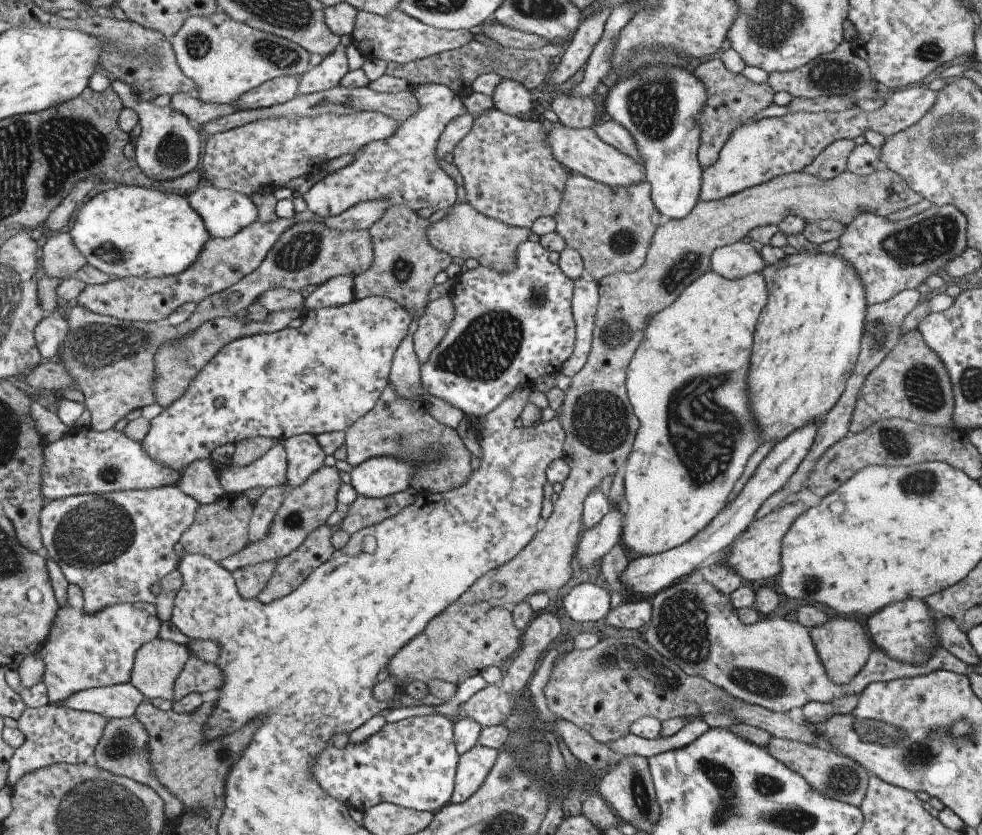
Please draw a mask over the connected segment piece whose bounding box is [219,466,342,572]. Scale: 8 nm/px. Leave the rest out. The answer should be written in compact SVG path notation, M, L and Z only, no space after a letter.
M321 467L312 472L301 486L290 489L283 497L274 514L268 533L260 541L249 543L234 555L224 558L219 566L229 572L260 562L277 561L293 552L305 540L307 534L321 525L337 508L336 492L342 485L339 471L335 467Z

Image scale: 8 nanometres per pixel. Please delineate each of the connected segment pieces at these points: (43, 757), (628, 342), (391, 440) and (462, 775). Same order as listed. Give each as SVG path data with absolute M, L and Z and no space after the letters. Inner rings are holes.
M49 704L45 706L35 707L34 709L26 707L25 710L16 718L17 728L24 734L24 741L19 748L13 749L13 754L8 762L7 782L13 786L21 776L25 773L51 766L57 763L67 763L74 765L75 763L83 763L94 751L95 745L101 738L102 730L107 718L89 711L80 711L67 707L54 707Z
M880 167L868 175L856 175L845 170L833 178L821 180L803 171L781 175L767 182L758 184L731 196L716 201L697 201L691 211L683 218L662 220L651 237L644 263L633 272L618 272L598 280L598 307L592 330L592 343L585 364L573 376L569 388L564 392L564 399L558 412L558 423L564 432L564 443L561 456L568 466L568 475L561 483L561 491L552 504L551 514L540 523L534 537L509 562L486 572L479 577L459 598L466 607L478 602L489 605L500 605L512 608L527 596L535 592L556 591L571 576L571 558L576 554L577 538L583 530L581 513L585 497L595 491L605 476L614 476L623 472L626 460L632 451L634 436L638 427L632 408L628 404L626 393L626 368L642 339L649 319L660 310L667 308L684 286L693 282L700 274L710 270L710 253L716 248L733 244L747 235L755 227L777 225L788 214L802 218L804 221L831 219L843 226L849 224L853 217L862 212L870 212L879 216L887 216L891 212L901 210L921 200L921 195L912 191L906 182L893 171Z
M389 384L382 390L371 410L368 410L367 414L364 414L346 428L344 432L344 445L346 462L352 467L375 455L395 455L399 458L405 457L408 461L415 463L416 474L410 482L410 488L413 488L416 493L444 493L453 490L463 486L472 473L471 467L469 467L470 453L467 449L464 449L463 443L455 429L442 425L440 422L432 419L420 405L420 400L410 401L409 399L397 397ZM425 457L435 457L436 460L431 463L430 461L425 461Z
M475 744L467 752L458 755L451 803L467 800L482 785L497 758L497 753L495 749Z

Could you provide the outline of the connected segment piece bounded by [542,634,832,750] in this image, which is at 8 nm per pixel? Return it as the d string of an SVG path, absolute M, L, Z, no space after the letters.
M619 634L619 638L603 637L597 644L585 650L565 649L552 664L549 679L542 691L547 708L555 716L585 730L597 742L604 744L626 737L630 733L630 724L643 717L653 717L663 722L667 719L699 713L700 715L727 714L729 718L735 718L738 723L768 732L771 737L791 739L795 742L821 747L823 750L832 750L808 728L809 724L790 721L785 714L768 711L759 705L749 705L732 697L703 677L686 675L676 664L655 652L642 636L637 638L635 634Z

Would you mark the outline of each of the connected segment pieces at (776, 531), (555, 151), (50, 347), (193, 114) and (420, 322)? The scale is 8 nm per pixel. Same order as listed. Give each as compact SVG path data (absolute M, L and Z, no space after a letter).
M801 501L787 503L785 506L771 511L769 514L762 516L760 519L753 519L749 526L735 540L726 547L718 556L718 564L723 565L732 573L735 573L743 580L769 580L775 574L779 574L780 569L780 544L786 530L791 526L791 523L798 517L800 512L805 510Z
M547 124L546 138L552 157L560 162L564 168L572 173L579 173L585 178L597 181L610 187L630 187L638 185L644 180L643 166L628 154L622 153L615 147L601 142L591 128L572 129L561 124Z
M56 310L52 311L34 326L32 333L42 360L54 360L59 353L60 342L68 333L67 320L63 320Z
M179 92L176 96L174 95L169 108L175 112L179 112L179 114L183 115L194 125L202 125L219 116L237 112L234 105L201 102L201 100L196 99L194 96L183 94L183 92Z
M449 296L440 297L426 304L423 314L416 320L417 329L412 336L414 353L423 364L429 353L445 336L447 327L454 315L454 308Z

